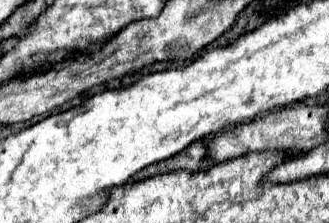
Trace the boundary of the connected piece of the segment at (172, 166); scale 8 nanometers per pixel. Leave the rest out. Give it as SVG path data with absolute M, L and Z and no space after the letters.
M198 140L196 144L192 144L190 148L186 148L184 152L168 158L168 160L162 160L160 164L152 164L148 168L144 168L144 172L136 174L138 180L144 180L144 178L150 178L150 176L156 176L156 174L164 174L164 172L176 172L176 170L190 170L190 172L198 172L202 170L204 166L204 160L206 160L206 154L208 154L208 148L202 140Z

